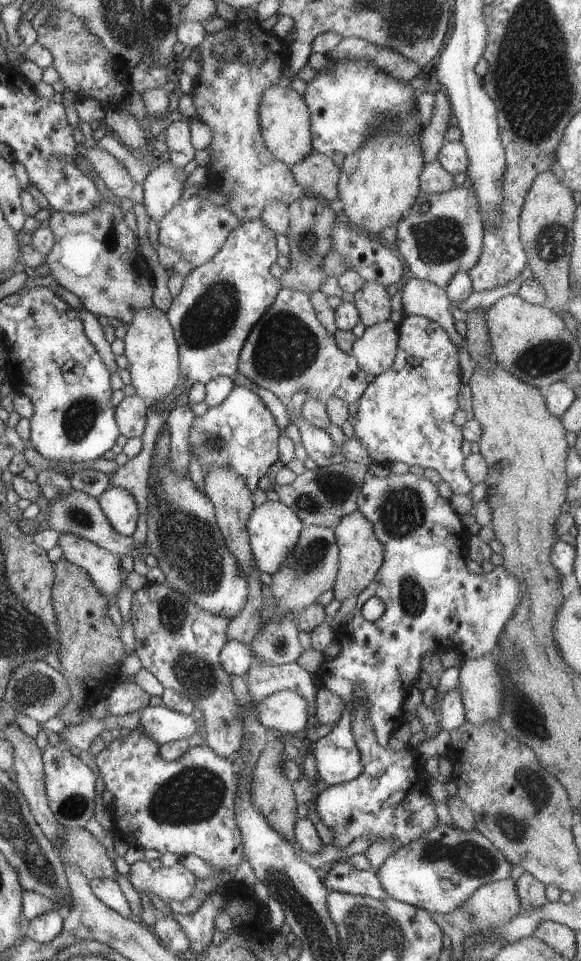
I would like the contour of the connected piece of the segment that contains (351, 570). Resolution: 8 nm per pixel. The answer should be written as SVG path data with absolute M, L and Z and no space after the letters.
M358 510L344 516L334 528L335 543L339 548L339 569L333 587L334 598L341 603L346 598L356 598L374 580L382 566L384 547L378 540L368 519Z

